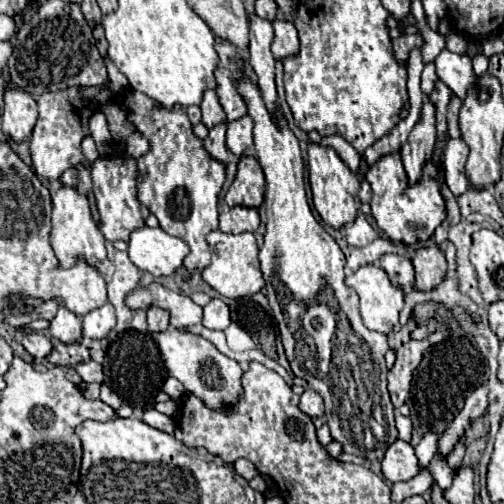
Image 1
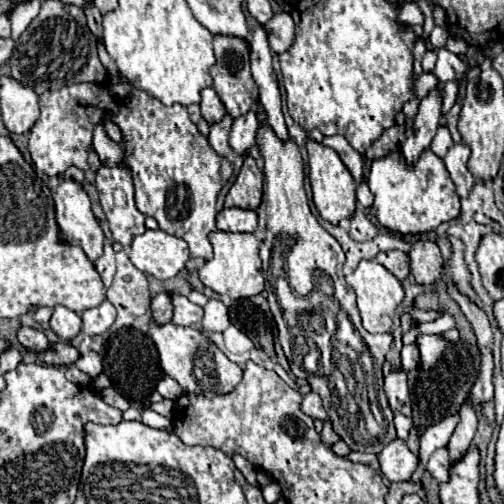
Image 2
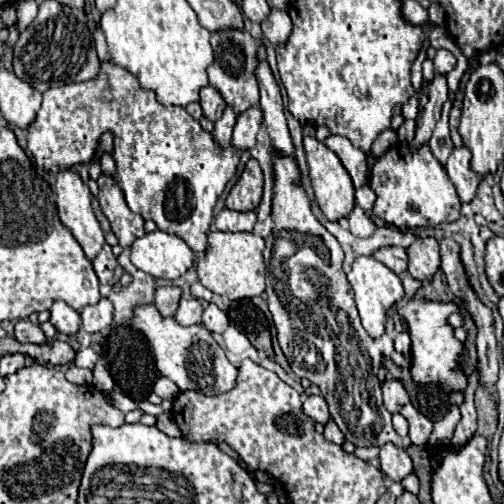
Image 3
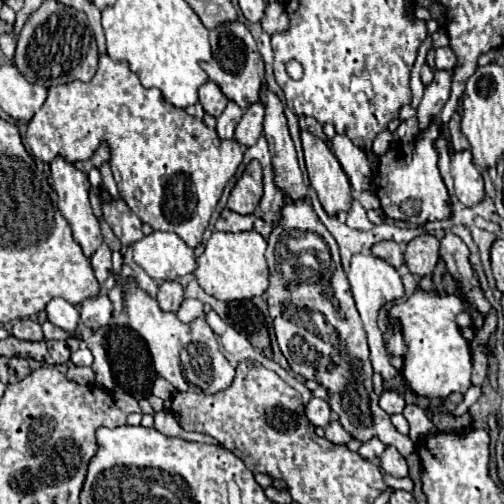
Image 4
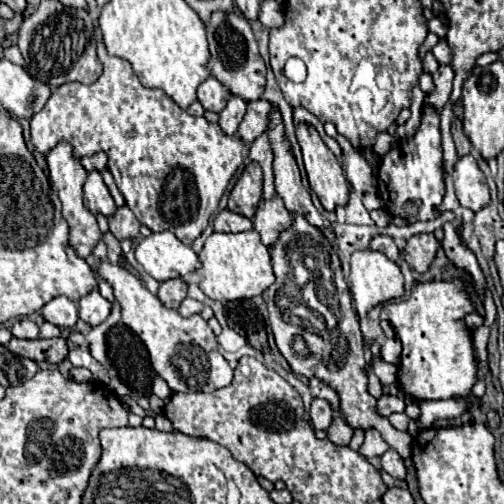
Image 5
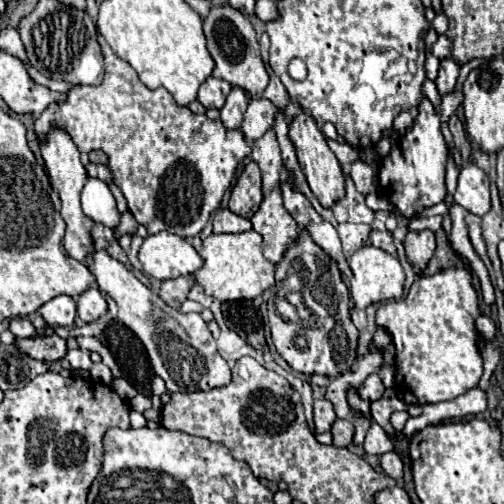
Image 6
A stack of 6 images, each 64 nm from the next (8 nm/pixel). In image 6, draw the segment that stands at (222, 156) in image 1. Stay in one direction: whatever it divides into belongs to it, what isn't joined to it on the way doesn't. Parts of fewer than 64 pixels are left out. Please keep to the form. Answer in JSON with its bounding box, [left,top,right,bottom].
[220,88,250,130]

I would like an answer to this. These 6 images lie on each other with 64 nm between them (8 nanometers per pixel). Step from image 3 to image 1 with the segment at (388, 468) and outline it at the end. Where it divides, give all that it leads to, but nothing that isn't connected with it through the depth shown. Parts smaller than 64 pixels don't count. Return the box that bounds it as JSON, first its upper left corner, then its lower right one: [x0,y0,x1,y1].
[382,440,420,484]

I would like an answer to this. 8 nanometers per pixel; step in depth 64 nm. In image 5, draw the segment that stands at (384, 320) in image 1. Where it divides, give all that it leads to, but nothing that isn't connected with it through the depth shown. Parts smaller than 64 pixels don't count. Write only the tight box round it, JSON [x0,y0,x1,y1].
[346,250,404,386]

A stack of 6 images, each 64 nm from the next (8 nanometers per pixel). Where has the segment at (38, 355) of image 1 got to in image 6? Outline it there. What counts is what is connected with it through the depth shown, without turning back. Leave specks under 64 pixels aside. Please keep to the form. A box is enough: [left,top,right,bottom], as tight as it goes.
[10,318,36,338]

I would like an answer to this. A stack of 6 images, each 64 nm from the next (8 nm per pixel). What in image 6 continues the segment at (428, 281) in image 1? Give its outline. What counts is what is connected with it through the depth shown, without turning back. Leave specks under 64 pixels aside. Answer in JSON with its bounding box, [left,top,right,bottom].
[404,230,436,270]

